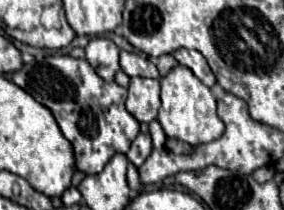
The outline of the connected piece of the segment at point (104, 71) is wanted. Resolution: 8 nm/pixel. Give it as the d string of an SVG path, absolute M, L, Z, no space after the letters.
M92 37L84 47L84 51L86 51L86 61L94 67L94 71L102 79L114 81L114 75L120 69L118 65L120 49L106 37Z

